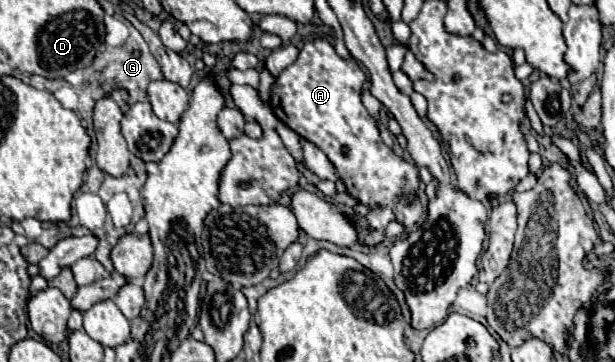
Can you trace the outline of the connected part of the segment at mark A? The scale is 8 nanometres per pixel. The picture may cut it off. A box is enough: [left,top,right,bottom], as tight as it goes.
[269,38,425,246]

